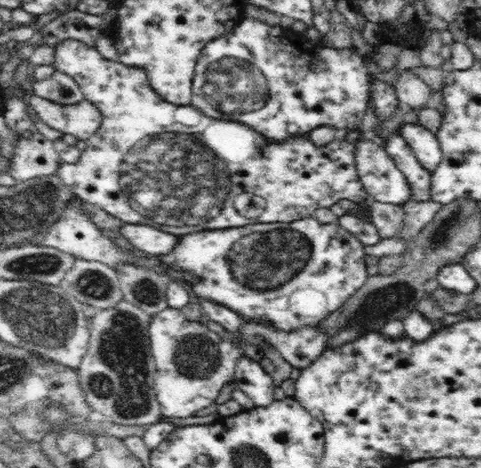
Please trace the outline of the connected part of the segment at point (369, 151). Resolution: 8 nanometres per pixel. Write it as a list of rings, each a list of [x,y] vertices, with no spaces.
[[[361,137],[356,144],[356,169],[368,196],[393,205],[408,202],[411,186],[387,152],[379,144]]]

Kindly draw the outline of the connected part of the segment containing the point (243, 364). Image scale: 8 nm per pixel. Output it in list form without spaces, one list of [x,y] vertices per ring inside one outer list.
[[[246,355],[236,363],[233,380],[235,386],[245,392],[256,407],[267,407],[275,401],[275,384],[272,375],[266,373],[258,362]]]

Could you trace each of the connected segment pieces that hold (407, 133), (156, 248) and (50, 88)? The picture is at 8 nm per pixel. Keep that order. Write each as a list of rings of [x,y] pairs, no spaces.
[[[402,123],[399,130],[420,165],[428,171],[436,170],[443,160],[437,136],[419,123]]]
[[[124,223],[119,230],[120,236],[126,238],[140,252],[159,256],[170,252],[179,241],[178,236],[165,232],[162,227],[142,226],[142,224]]]
[[[56,70],[47,80],[32,80],[32,88],[34,96],[40,96],[63,105],[70,106],[70,104],[76,104],[84,100],[82,90],[72,77]]]

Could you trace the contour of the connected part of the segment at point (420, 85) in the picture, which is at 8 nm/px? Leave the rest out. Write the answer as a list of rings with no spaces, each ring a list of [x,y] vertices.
[[[410,71],[399,73],[398,81],[393,84],[399,102],[408,104],[413,109],[426,108],[431,98],[431,89],[418,75]]]

